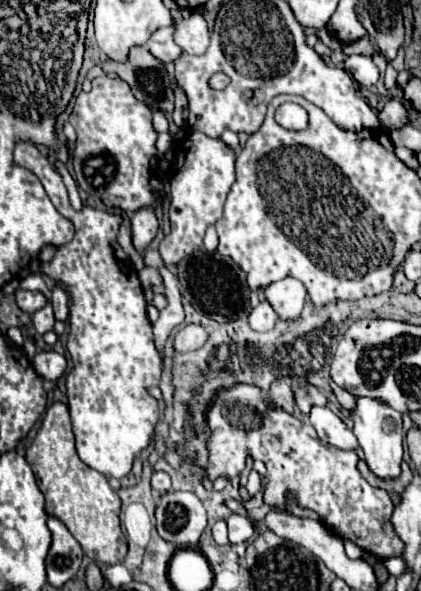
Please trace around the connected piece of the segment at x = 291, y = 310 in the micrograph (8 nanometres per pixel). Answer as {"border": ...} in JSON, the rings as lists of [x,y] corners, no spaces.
{"border":[[[284,278],[284,280],[270,284],[264,290],[264,296],[270,302],[270,306],[274,308],[274,312],[278,314],[278,318],[288,322],[288,320],[296,320],[300,316],[300,312],[304,308],[306,290],[300,280]]]}

